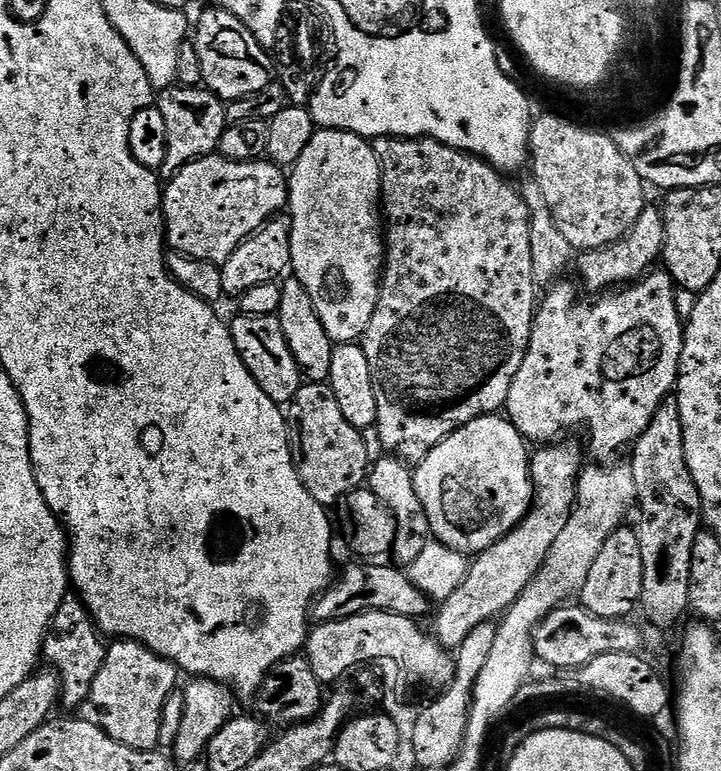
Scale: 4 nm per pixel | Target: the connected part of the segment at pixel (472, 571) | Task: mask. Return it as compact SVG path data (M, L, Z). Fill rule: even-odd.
M548 442L531 453L530 477L534 495L528 512L516 528L477 555L469 563L466 578L458 590L454 590L450 598L439 601L434 632L445 648L460 649L470 630L502 617L546 562L551 546L576 507L577 477L586 464L582 448L580 453L578 445L564 443Z

